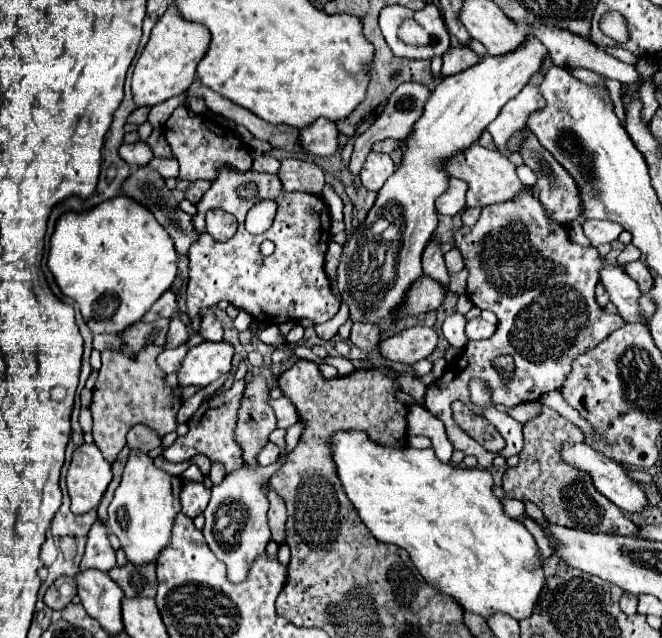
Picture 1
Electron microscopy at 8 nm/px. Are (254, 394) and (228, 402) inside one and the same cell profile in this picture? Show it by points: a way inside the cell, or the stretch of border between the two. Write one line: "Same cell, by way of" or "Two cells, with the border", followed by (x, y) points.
Two cells, with the border (244, 463), (240, 445), (235, 441), (235, 429), (241, 395), (244, 393), (245, 384)

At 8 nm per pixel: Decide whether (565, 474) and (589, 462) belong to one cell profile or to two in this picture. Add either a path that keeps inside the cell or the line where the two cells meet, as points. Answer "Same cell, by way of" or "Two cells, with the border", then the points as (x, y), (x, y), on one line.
Two cells, with the border (583, 441), (561, 445), (561, 455), (564, 457), (565, 463), (587, 472), (592, 477), (596, 490), (601, 492), (623, 512)

